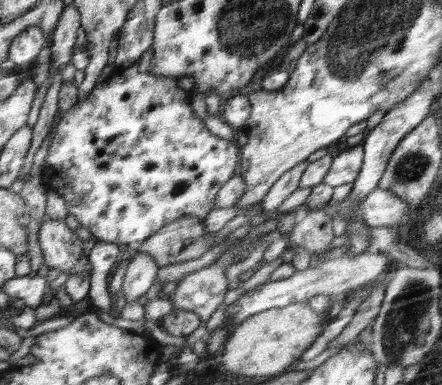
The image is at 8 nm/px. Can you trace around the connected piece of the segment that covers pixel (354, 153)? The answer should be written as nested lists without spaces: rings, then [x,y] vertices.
[[[361,145],[349,147],[332,159],[324,184],[332,187],[342,186],[357,180],[364,164],[364,150]]]

